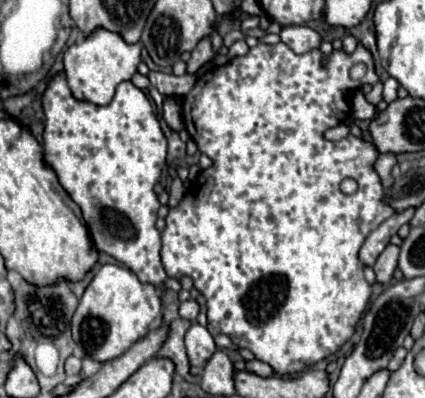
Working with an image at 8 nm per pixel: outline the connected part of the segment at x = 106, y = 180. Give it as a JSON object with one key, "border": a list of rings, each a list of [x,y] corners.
{"border":[[[60,72],[46,88],[42,106],[46,114],[44,160],[56,170],[60,184],[66,188],[70,198],[82,208],[94,246],[110,254],[120,264],[128,264],[128,268],[132,268],[132,272],[136,272],[136,276],[146,284],[156,284],[156,288],[164,286],[168,276],[160,264],[160,232],[156,230],[160,202],[154,194],[154,186],[160,180],[160,172],[166,162],[166,138],[150,100],[139,96],[139,89],[132,82],[122,82],[108,106],[82,102],[72,98],[64,74]]]}

